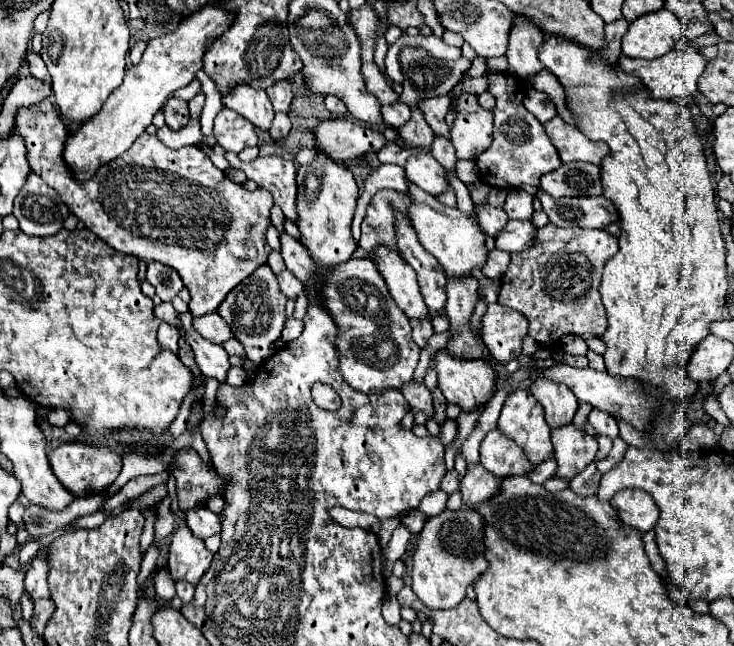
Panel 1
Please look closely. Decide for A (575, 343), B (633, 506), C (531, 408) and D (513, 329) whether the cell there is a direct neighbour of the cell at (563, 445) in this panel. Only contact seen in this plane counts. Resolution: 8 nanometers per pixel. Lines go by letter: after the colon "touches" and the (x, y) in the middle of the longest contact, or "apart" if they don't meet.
A: apart
B: apart
C: touches (551, 441)
D: apart

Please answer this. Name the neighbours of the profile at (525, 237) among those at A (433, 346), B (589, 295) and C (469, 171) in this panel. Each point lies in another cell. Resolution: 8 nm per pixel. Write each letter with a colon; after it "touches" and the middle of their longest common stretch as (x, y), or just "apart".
A: apart
B: touches (527, 247)
C: apart

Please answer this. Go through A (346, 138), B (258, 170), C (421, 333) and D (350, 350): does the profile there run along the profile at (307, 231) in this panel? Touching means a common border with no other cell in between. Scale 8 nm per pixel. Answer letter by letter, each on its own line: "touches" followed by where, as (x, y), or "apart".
A: touches (328, 156)
B: touches (296, 195)
C: apart
D: touches (318, 262)

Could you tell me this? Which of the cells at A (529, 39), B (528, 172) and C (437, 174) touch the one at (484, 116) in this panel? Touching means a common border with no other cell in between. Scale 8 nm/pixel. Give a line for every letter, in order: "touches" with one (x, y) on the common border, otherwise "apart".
A: apart
B: touches (492, 135)
C: apart

